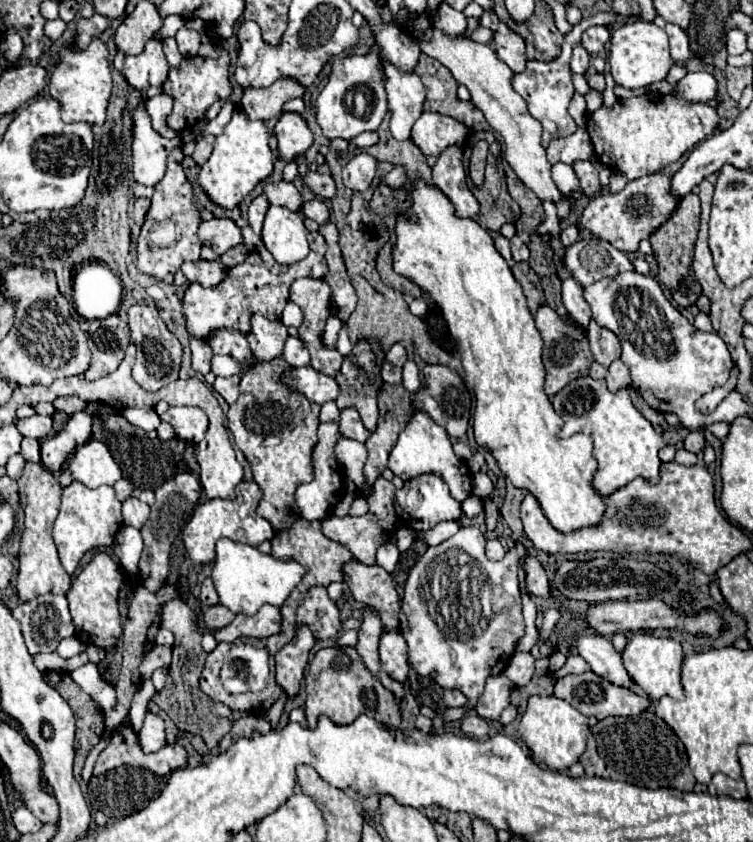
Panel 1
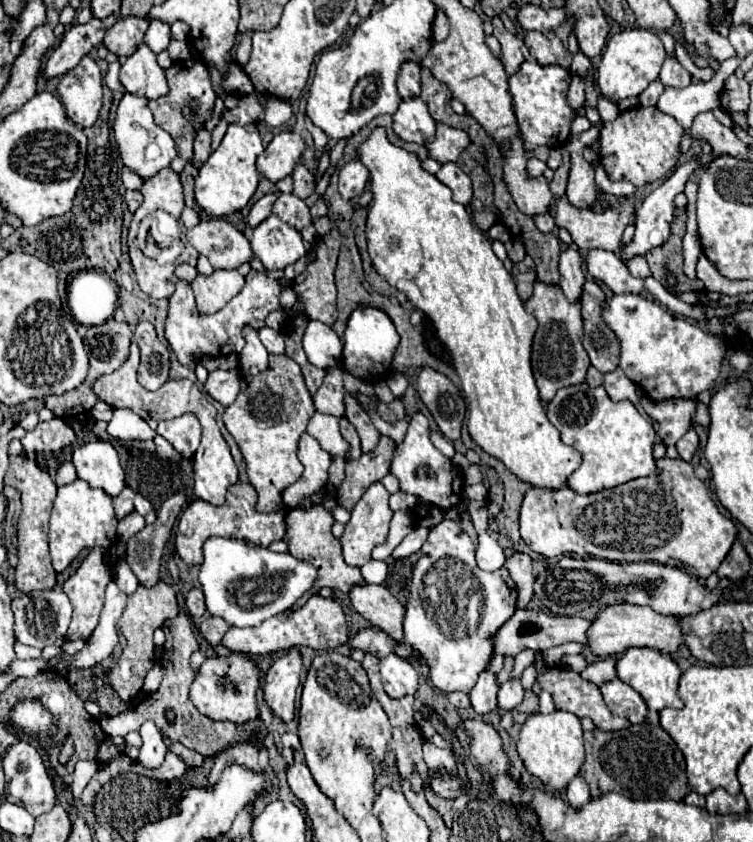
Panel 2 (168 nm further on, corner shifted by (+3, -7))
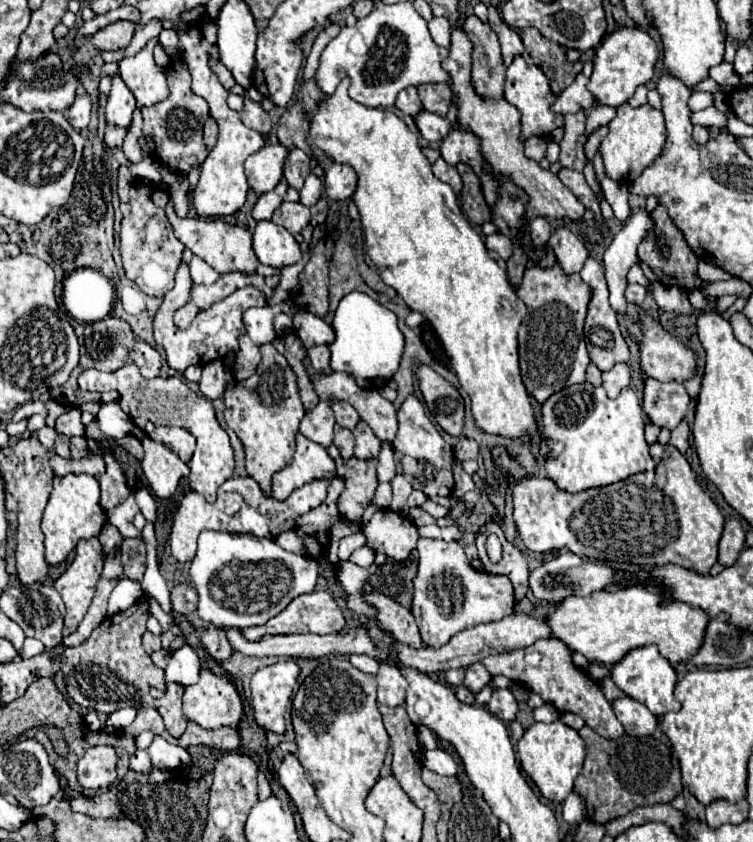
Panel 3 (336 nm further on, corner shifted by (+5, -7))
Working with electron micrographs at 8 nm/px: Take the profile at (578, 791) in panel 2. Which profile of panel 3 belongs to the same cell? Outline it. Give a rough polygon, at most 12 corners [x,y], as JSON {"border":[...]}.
{"border":[[571,793],[563,803],[563,819],[579,825],[585,819],[585,801]]}

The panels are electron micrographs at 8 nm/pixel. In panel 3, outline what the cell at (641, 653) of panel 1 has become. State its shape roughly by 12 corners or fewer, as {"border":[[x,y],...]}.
{"border":[[657,645],[633,649],[611,679],[663,717],[681,709],[675,669]]}

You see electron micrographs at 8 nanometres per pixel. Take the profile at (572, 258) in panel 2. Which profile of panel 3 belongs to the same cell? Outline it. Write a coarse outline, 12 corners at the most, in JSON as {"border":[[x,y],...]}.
{"border":[[557,227],[547,245],[565,273],[577,273],[589,257],[579,235]]}

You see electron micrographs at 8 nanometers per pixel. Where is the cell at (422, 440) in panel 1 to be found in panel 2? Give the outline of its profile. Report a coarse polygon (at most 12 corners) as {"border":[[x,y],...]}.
{"border":[[411,417],[391,473],[401,491],[439,509],[461,501],[459,473]]}

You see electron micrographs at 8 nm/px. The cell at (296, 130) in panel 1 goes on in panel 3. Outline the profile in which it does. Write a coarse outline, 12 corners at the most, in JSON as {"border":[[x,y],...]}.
{"border":[[265,145],[245,161],[249,187],[263,195],[283,177],[287,147]]}

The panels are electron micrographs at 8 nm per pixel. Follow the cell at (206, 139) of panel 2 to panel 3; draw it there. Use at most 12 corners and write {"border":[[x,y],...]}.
{"border":[[213,117],[205,121],[205,145],[215,147],[217,123]]}

